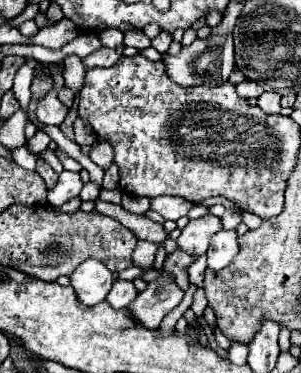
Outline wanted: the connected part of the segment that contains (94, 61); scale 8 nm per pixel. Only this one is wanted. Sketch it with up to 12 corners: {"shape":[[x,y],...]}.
{"shape":[[101,47],[83,59],[87,69],[115,65],[115,49]]}

